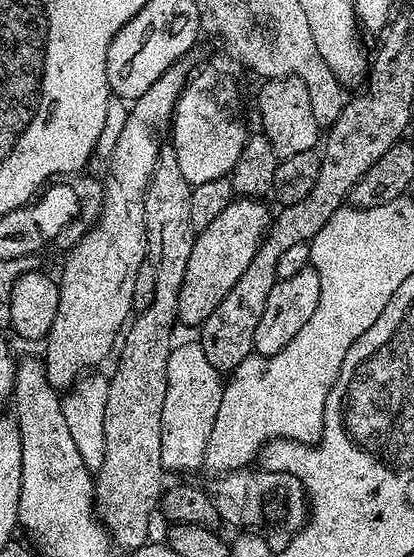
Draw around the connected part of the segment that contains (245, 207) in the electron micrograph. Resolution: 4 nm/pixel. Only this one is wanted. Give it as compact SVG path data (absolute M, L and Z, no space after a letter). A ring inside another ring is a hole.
M233 198L220 217L214 218L206 230L197 232L194 250L190 250L190 262L186 262L186 278L182 278L182 291L178 294L178 320L181 325L204 324L206 318L218 310L218 302L234 290L234 282L246 274L246 266L254 262L254 254L274 219L264 203L260 198Z

